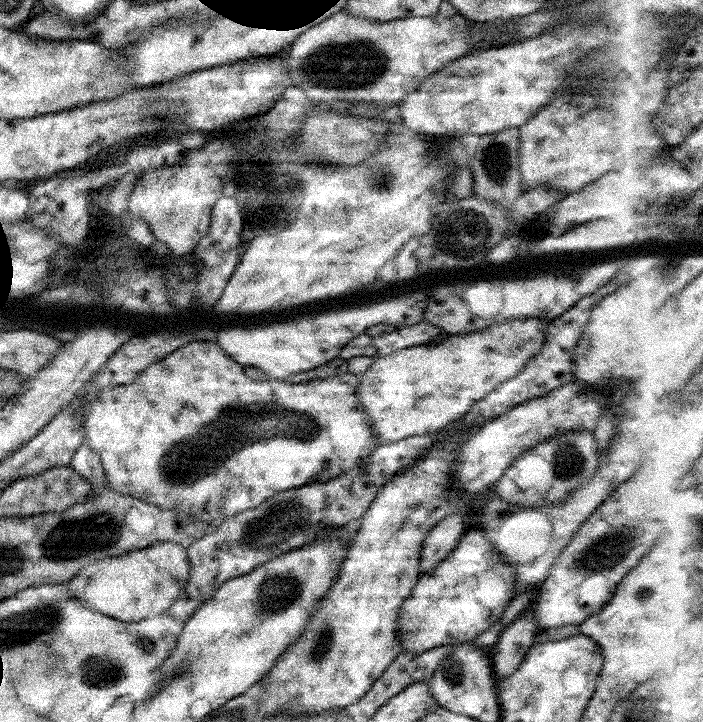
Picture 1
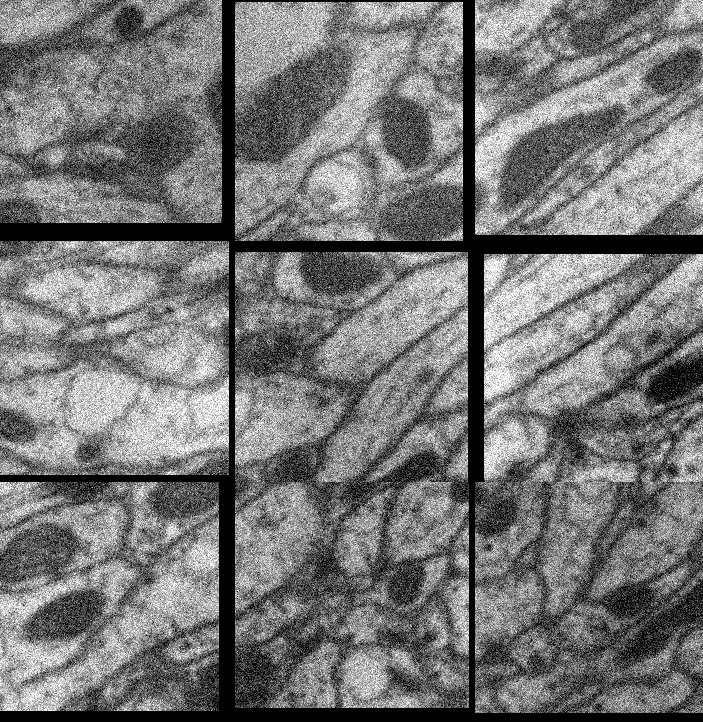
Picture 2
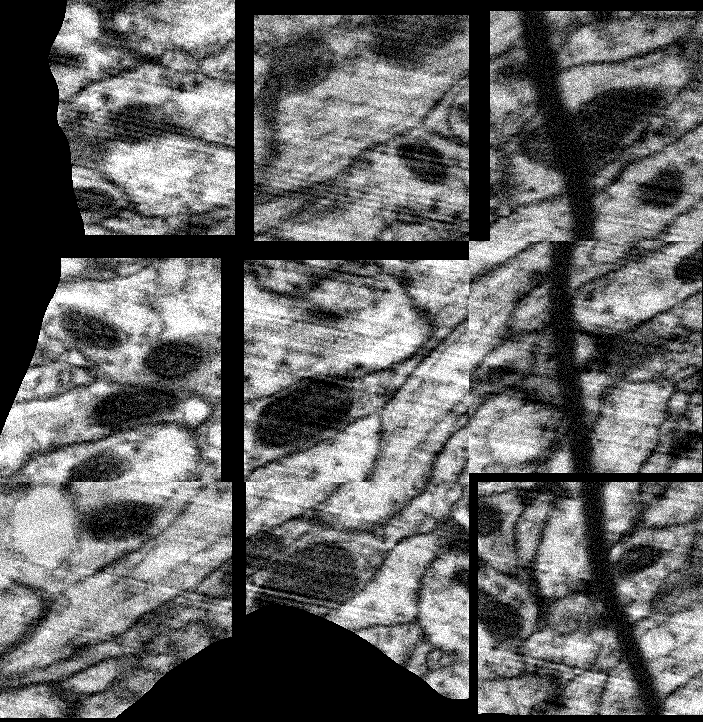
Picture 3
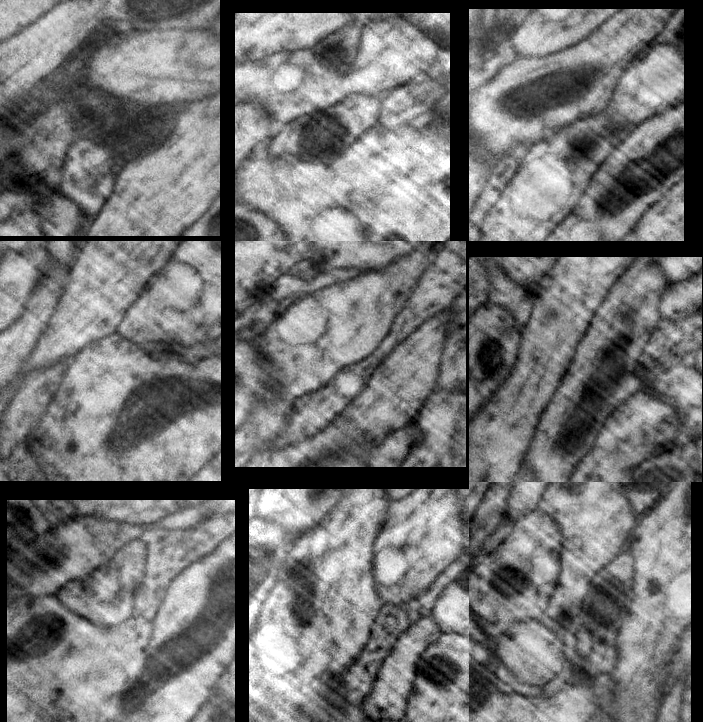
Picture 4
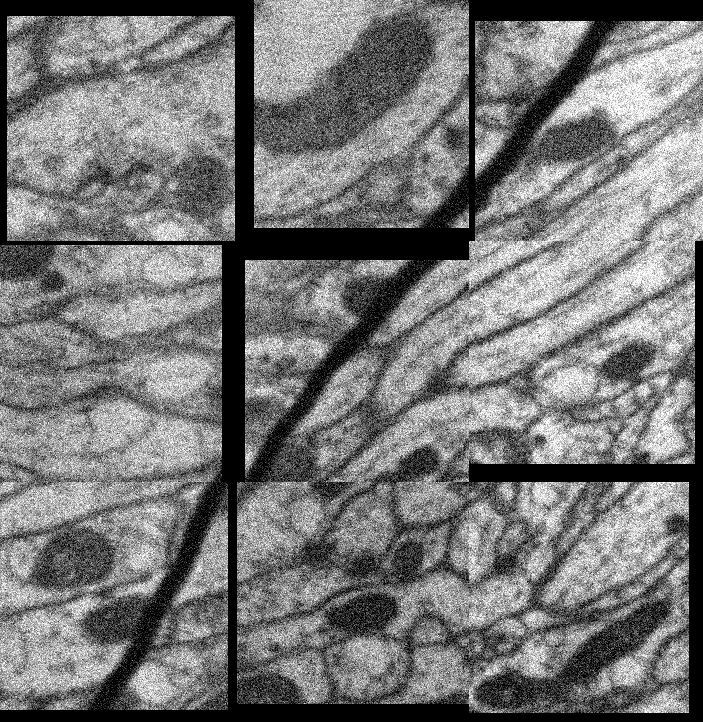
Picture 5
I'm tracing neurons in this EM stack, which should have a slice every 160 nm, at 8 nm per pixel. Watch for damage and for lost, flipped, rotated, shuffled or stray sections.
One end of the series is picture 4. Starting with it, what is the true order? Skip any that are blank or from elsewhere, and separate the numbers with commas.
4, 1, 3, 2, 5

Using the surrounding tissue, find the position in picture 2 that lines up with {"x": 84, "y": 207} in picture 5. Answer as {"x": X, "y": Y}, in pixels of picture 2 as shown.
{"x": 56, "y": 167}

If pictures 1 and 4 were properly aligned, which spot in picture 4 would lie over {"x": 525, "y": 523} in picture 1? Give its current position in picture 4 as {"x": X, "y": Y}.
{"x": 473, "y": 446}

